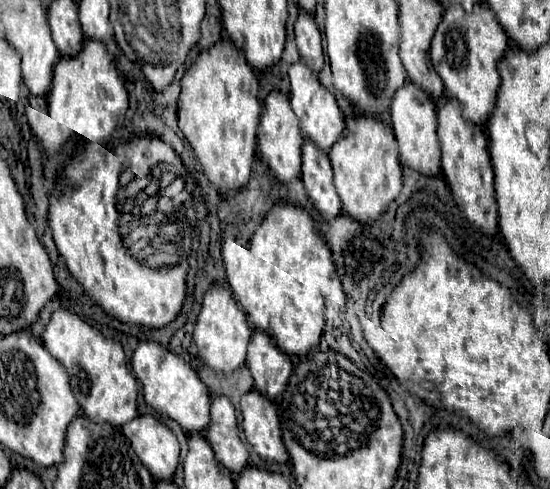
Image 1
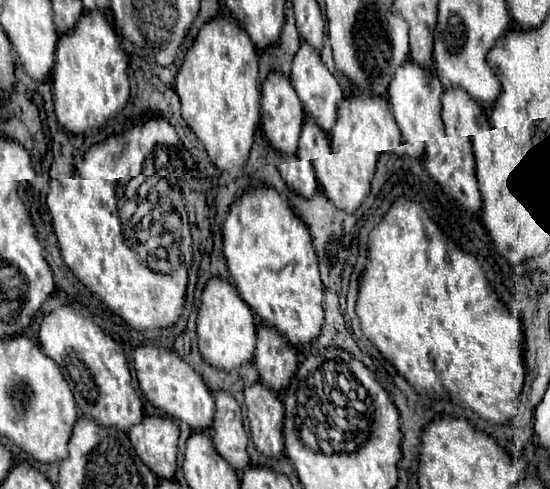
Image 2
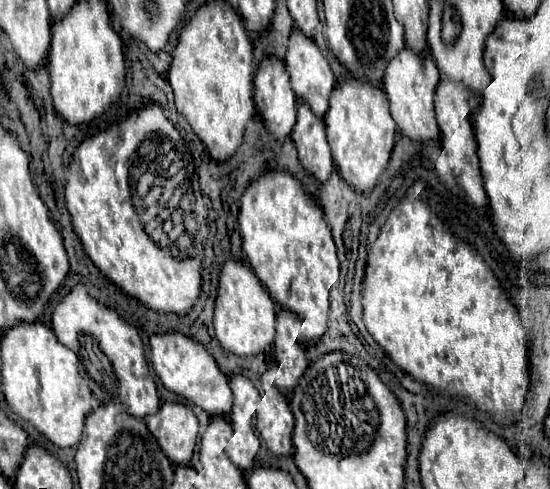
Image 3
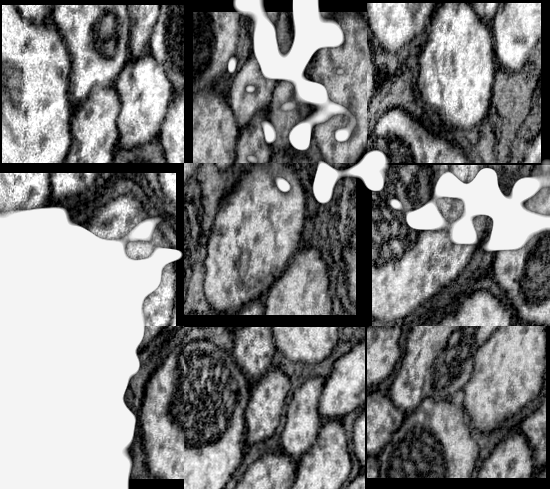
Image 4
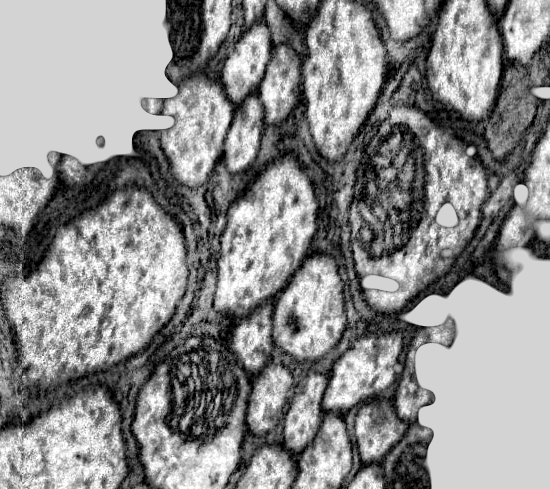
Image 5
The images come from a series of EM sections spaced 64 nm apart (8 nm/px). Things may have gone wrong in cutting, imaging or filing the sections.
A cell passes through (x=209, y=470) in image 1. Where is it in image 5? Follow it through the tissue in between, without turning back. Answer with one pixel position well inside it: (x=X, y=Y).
(x=323, y=466)

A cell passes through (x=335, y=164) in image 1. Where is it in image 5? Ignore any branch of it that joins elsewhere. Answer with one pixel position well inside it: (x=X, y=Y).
(x=196, y=116)

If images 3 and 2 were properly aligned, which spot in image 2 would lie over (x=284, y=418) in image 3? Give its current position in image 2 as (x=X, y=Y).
(x=278, y=412)

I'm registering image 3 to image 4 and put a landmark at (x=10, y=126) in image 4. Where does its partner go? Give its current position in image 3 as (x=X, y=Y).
(x=536, y=129)

